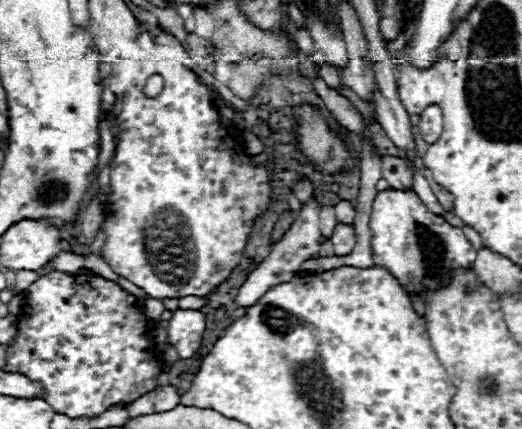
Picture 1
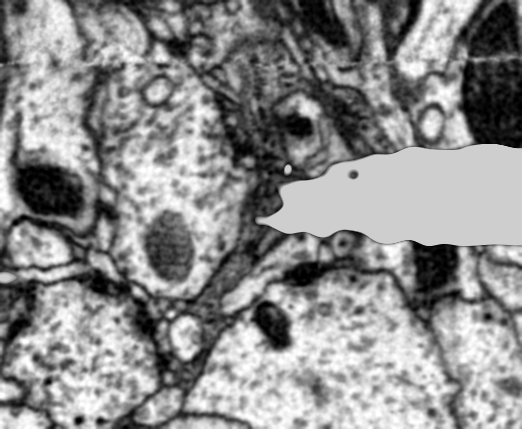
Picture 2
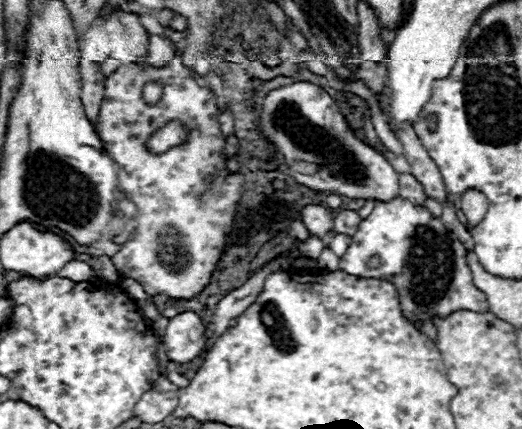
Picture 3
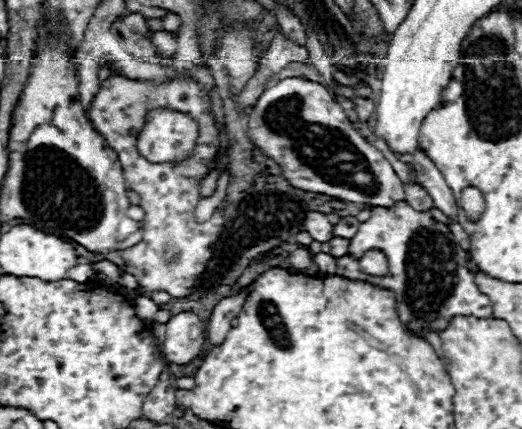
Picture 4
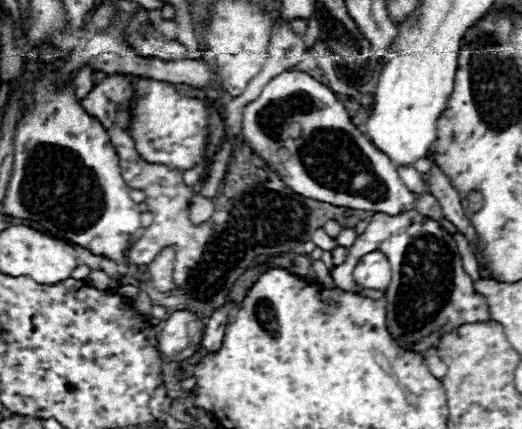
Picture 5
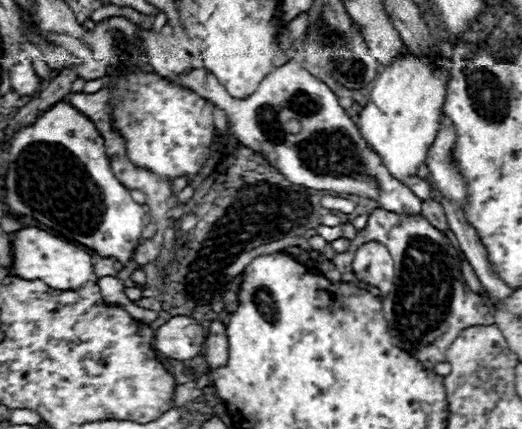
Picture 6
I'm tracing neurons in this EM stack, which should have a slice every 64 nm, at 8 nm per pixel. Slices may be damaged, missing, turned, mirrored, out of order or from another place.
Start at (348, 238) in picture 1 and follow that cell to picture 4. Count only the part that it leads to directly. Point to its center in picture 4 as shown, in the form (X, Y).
(339, 247)

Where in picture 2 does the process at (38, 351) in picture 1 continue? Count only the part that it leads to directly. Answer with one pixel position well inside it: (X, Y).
(84, 348)

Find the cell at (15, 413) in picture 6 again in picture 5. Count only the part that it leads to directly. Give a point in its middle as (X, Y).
(53, 428)

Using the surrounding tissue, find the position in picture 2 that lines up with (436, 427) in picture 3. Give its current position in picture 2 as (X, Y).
(438, 423)

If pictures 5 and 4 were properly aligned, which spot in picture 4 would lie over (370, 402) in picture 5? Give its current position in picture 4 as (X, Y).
(379, 396)

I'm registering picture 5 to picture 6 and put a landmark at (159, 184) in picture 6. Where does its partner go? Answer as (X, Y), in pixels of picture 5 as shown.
(165, 184)

